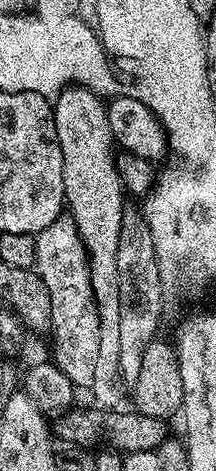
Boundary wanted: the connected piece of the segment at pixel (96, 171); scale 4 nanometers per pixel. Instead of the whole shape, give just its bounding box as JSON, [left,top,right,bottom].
[53,85,128,409]

